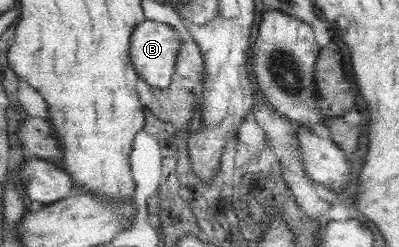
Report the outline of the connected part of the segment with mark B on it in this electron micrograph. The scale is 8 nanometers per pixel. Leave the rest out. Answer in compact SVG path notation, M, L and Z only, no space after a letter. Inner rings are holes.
M143 20L138 23L129 37L129 61L145 84L157 89L165 89L172 79L173 65L177 57L177 49L181 47L182 38L167 23Z

